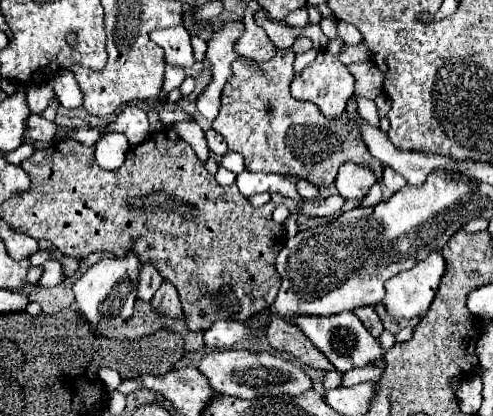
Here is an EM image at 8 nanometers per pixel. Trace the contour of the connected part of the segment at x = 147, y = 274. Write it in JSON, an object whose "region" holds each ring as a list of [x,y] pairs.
{"region":[[[145,264],[143,270],[141,270],[141,274],[139,274],[139,290],[137,290],[139,292],[139,298],[143,302],[149,302],[159,286],[161,286],[159,272],[151,264]]]}

